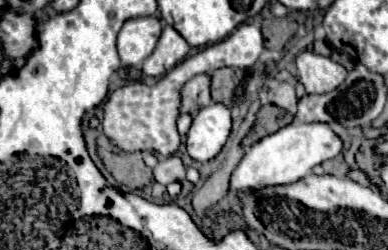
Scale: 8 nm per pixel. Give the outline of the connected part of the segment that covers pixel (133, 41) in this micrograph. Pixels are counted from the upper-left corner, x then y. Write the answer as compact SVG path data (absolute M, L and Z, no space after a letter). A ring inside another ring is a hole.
M155 16L127 20L117 38L117 52L125 66L139 66L155 48L161 36L163 24Z

